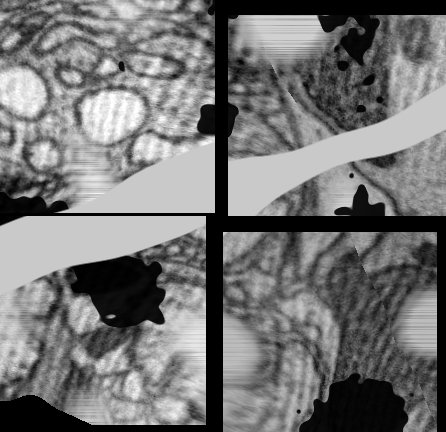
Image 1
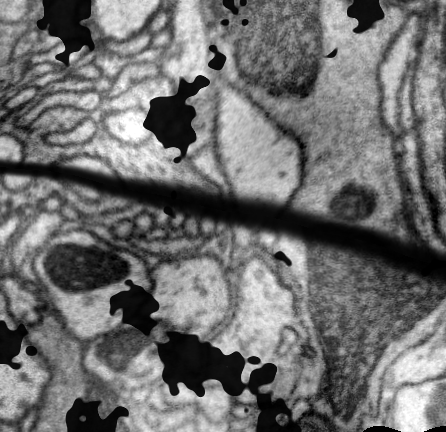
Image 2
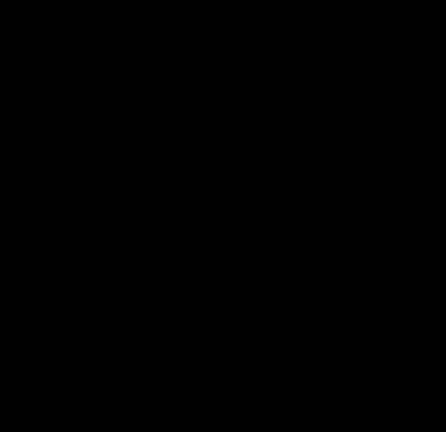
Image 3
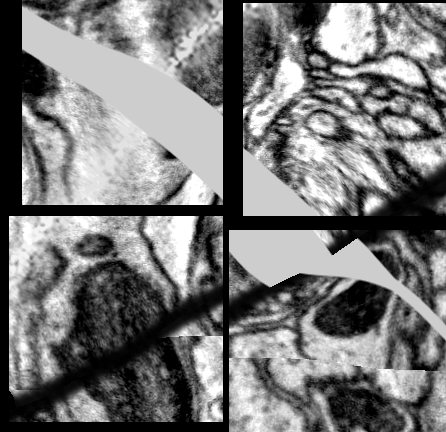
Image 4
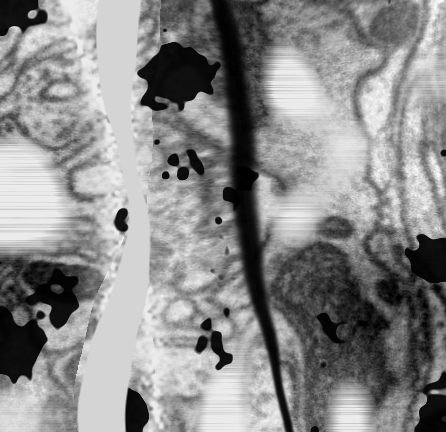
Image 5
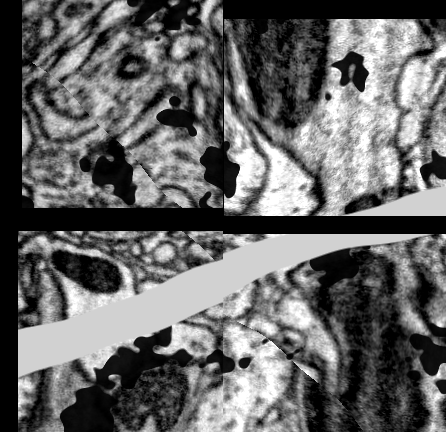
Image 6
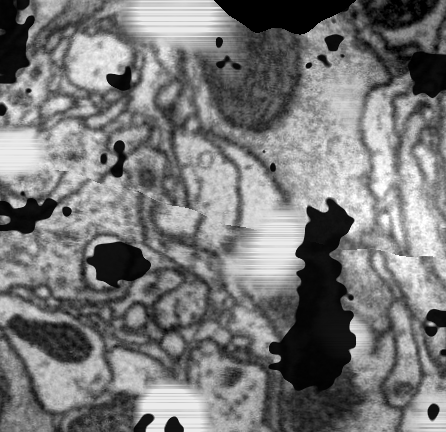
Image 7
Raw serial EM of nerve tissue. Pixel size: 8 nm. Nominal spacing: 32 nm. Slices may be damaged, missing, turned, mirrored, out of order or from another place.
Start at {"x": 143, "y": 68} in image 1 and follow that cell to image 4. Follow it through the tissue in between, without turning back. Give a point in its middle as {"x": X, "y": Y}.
{"x": 324, "y": 127}

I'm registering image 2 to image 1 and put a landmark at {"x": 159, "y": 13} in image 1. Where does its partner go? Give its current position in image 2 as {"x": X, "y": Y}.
{"x": 137, "y": 58}

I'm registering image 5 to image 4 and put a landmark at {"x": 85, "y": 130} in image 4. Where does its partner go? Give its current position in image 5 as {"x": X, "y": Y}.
{"x": 340, "y": 90}

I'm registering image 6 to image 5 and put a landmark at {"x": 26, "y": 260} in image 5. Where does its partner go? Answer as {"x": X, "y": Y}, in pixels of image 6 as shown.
{"x": 55, "y": 250}

